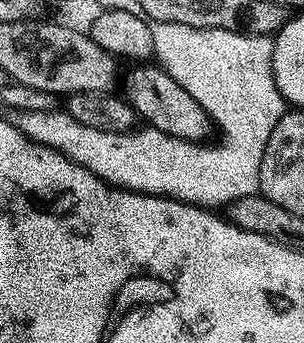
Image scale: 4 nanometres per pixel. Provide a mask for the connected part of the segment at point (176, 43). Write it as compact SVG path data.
M150 22L150 27L152 28L152 44L154 45L153 57L156 59L157 65L168 71L172 76L172 80L176 80L176 84L180 84L180 88L184 88L184 92L188 92L188 96L197 98L200 108L210 118L216 130L222 133L222 143L219 146L206 146L207 144L202 142L189 142L184 138L168 136L164 132L153 128L141 128L142 130L131 128L129 130L121 130L120 132L100 132L100 128L88 128L88 124L80 124L80 120L72 120L72 116L65 108L27 110L19 113L16 118L18 129L23 130L32 140L36 140L40 144L44 144L48 148L68 156L73 162L88 168L96 176L100 176L110 186L118 186L121 190L131 190L141 194L161 194L163 198L175 198L181 202L191 202L193 206L204 206L207 208L226 208L229 207L231 202L257 194L258 181L260 180L260 160L264 160L264 148L268 148L268 136L272 136L272 128L276 128L280 116L286 113L288 109L288 103L283 98L280 88L276 88L276 80L272 72L273 41L264 34L237 34L227 30L205 30L204 28L192 28L188 24L172 24L171 22Z

